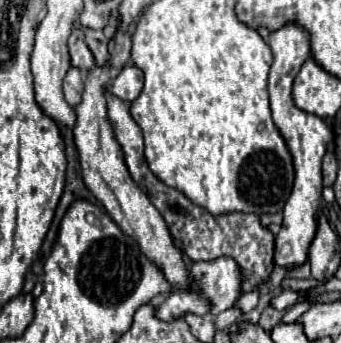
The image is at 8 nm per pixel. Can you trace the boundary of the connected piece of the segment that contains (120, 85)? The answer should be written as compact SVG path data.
M129 65L129 67L125 67L125 69L119 73L119 77L111 83L111 89L109 89L109 91L111 91L115 97L119 97L121 101L133 103L133 101L139 97L141 89L143 89L143 73L141 73L137 67Z

